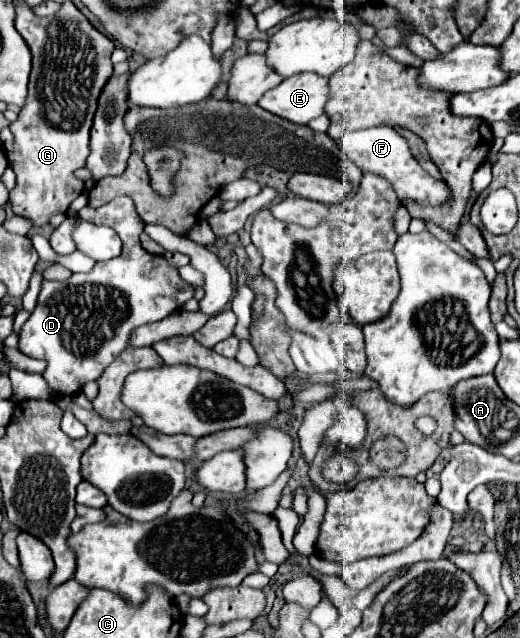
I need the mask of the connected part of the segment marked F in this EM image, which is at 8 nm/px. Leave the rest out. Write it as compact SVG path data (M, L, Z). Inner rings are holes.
M377 125L377 127L369 127L369 129L351 131L343 139L343 147L345 147L349 159L353 159L363 171L371 171L375 175L389 179L393 183L393 189L397 191L399 199L413 199L419 205L439 207L445 201L449 201L449 197L451 197L449 189L443 181L433 179L427 171L423 171L423 167L417 163L417 159L409 151L407 141L393 127Z

